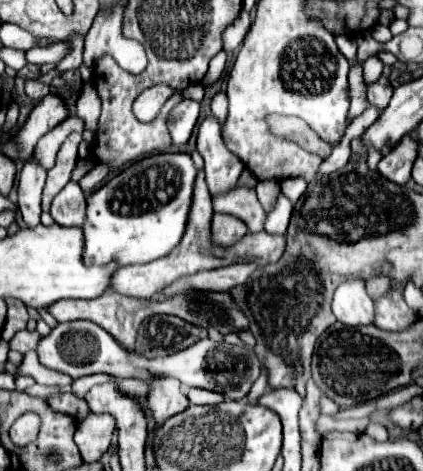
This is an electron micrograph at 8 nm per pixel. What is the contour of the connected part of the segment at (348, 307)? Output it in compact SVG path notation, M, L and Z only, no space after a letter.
M348 279L336 289L332 311L340 323L350 327L374 323L374 301L366 293L362 279Z

